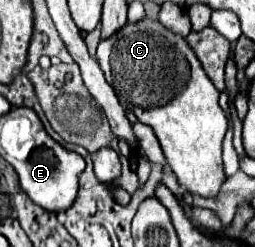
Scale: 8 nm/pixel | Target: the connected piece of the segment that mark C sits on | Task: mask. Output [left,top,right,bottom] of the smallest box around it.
[96,17,228,197]

